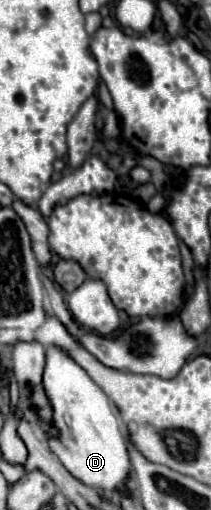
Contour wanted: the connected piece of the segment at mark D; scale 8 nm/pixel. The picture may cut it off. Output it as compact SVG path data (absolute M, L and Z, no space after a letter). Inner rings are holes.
M55 346L47 348L43 388L53 406L55 426L59 428L59 438L47 438L47 444L59 456L69 474L85 486L101 488L105 492L123 492L127 478L131 476L131 462L117 412L107 394L77 362L67 356L67 352ZM65 416L71 418L69 424L65 422Z

